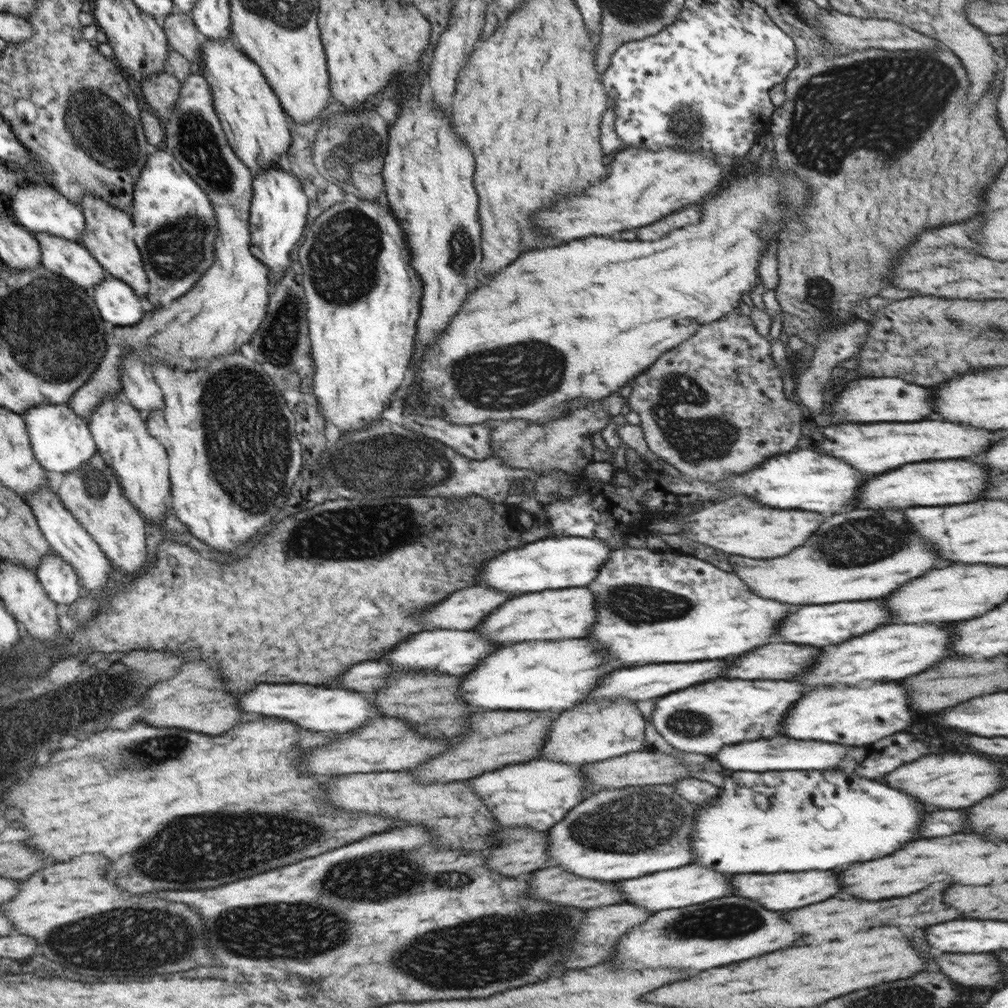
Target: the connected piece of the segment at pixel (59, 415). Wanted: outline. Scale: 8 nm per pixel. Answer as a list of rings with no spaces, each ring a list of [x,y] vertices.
[[[67,403],[38,405],[28,409],[22,417],[28,424],[33,454],[45,470],[69,473],[86,466],[90,458],[94,458],[94,454],[98,453],[89,423]]]

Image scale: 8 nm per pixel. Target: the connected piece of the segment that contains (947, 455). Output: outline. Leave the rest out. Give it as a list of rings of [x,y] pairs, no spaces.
[[[940,420],[922,422],[878,422],[878,424],[838,424],[824,428],[820,452],[840,458],[862,474],[882,474],[910,462],[924,460],[954,460],[968,454],[978,454],[996,442],[996,434],[980,428],[958,426]]]

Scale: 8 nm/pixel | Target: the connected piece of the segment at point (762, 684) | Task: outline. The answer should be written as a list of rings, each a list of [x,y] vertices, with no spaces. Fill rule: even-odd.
[[[720,678],[659,697],[654,704],[651,722],[674,748],[714,757],[723,746],[776,736],[780,720],[800,696],[802,686],[798,686],[798,682]]]

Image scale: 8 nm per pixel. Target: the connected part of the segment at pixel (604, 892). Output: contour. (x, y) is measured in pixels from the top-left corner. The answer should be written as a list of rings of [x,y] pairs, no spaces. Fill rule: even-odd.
[[[555,865],[528,874],[527,882],[529,882],[528,894],[532,898],[552,902],[552,904],[560,904],[560,906],[591,909],[625,902],[623,892],[617,886],[614,888],[614,884],[612,884],[615,881],[602,880],[600,882],[600,880],[594,880],[593,878],[578,878],[571,872],[564,872],[563,868],[558,868]]]

